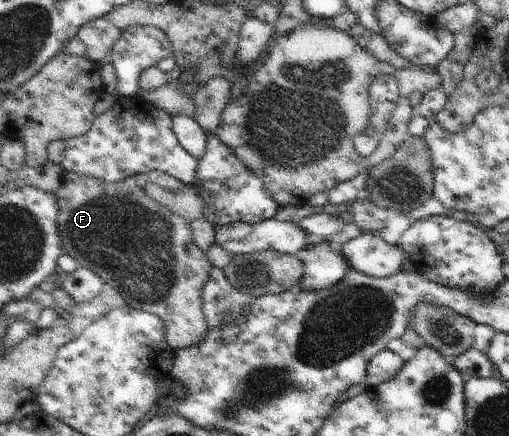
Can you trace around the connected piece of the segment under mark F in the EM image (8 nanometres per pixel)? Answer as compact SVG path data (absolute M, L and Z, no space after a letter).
M154 170L134 175L124 181L110 183L101 179L81 176L74 172L63 174L62 185L56 191L58 197L58 233L62 237L64 253L72 255L78 265L97 273L106 284L110 284L126 300L128 306L152 315L157 315L166 325L166 343L173 350L195 347L204 341L208 325L204 319L202 291L210 279L213 265L207 253L196 245L190 222L172 213L164 204L146 194L146 185L154 183L170 188L172 193L184 189L183 182Z

